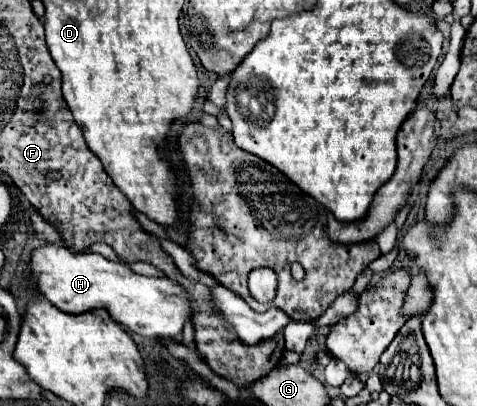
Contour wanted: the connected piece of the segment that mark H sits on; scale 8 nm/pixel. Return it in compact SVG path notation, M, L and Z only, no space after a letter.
M44 244L32 252L28 270L34 276L36 290L58 310L82 314L104 308L116 322L146 338L176 338L184 322L192 320L190 298L176 280L140 276L94 252L74 254L62 244Z

